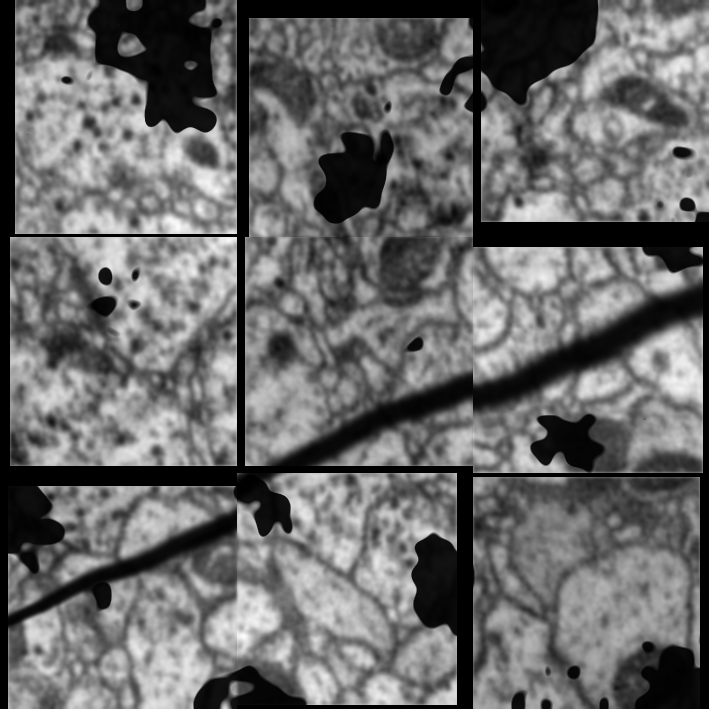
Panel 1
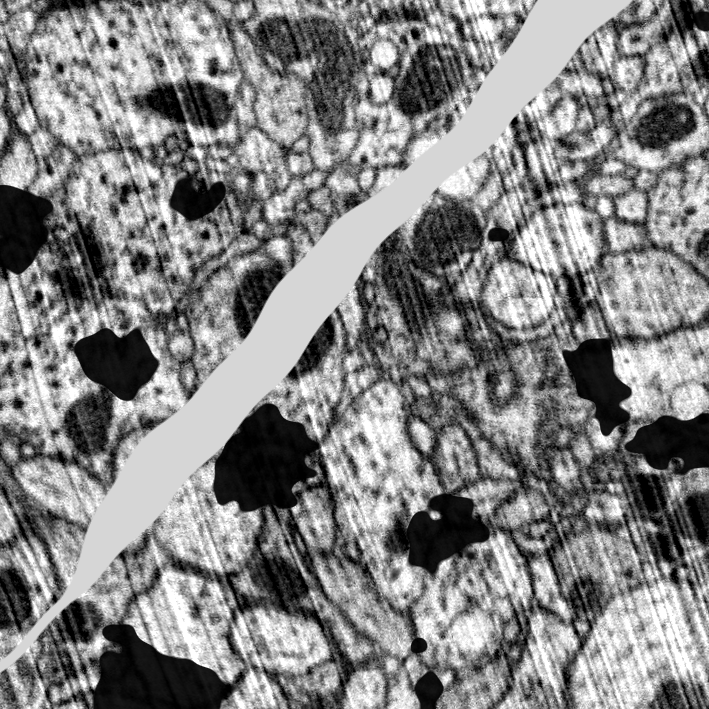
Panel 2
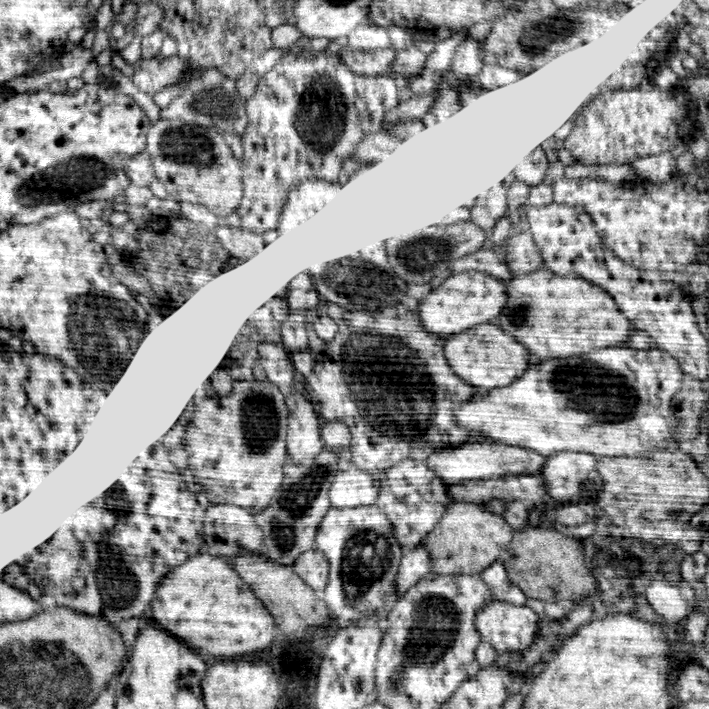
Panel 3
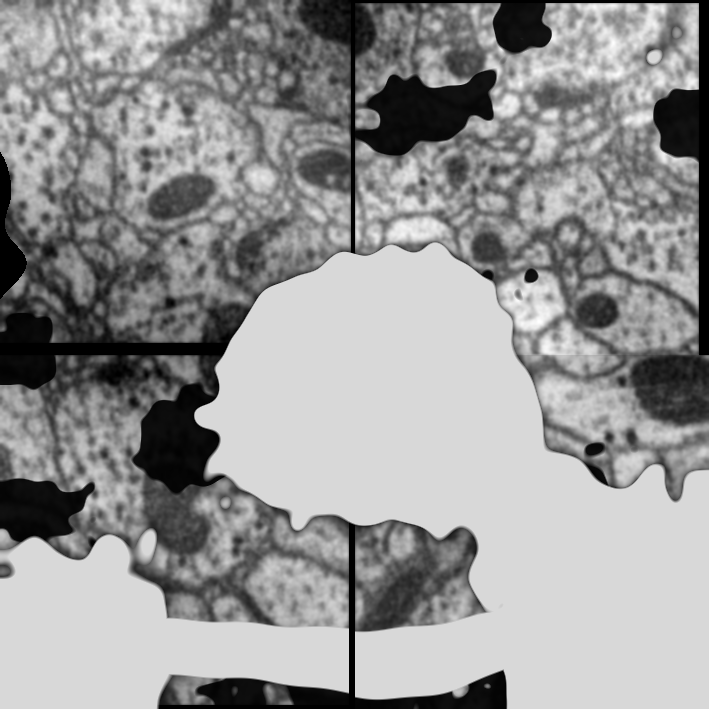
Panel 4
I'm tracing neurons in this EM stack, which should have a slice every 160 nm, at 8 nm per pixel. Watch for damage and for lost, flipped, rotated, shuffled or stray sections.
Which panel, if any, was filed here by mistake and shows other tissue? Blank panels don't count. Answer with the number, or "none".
none

